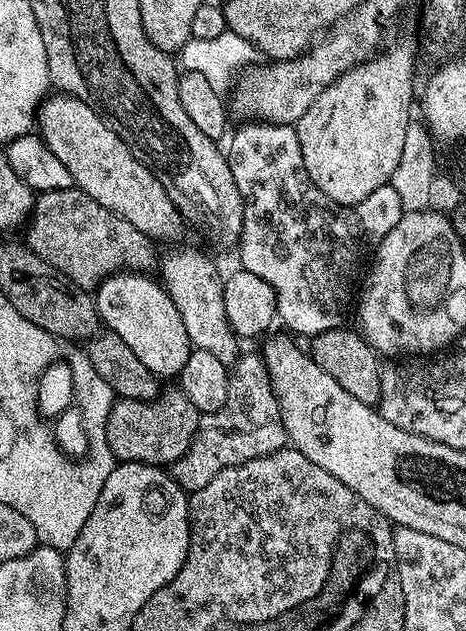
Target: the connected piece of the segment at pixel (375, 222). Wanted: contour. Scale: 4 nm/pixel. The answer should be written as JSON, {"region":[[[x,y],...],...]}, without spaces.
{"region":[[[247,122],[242,125],[230,137],[231,152],[229,148],[229,159],[231,169],[233,170],[233,182],[237,182],[237,190],[241,190],[241,198],[243,199],[243,218],[245,227],[241,237],[241,243],[238,245],[239,260],[242,271],[249,274],[257,274],[257,278],[265,278],[265,282],[269,282],[269,286],[273,286],[275,291],[275,311],[278,319],[283,320],[283,324],[288,333],[294,334],[296,337],[307,336],[306,338],[314,338],[321,335],[325,330],[333,330],[340,327],[344,323],[343,320],[347,316],[347,307],[352,307],[353,297],[357,292],[357,284],[355,288],[355,279],[364,271],[365,265],[368,263],[369,257],[379,247],[379,243],[385,238],[385,234],[389,234],[389,230],[393,230],[393,226],[397,226],[397,222],[401,222],[403,217],[403,207],[401,206],[401,198],[397,194],[397,190],[393,190],[390,184],[381,186],[377,190],[373,190],[373,194],[369,194],[369,198],[365,198],[357,205],[334,204],[330,198],[321,191],[314,182],[309,178],[309,174],[305,170],[305,162],[301,158],[301,146],[297,142],[297,134],[294,127],[290,124],[269,124],[266,122]]]}

